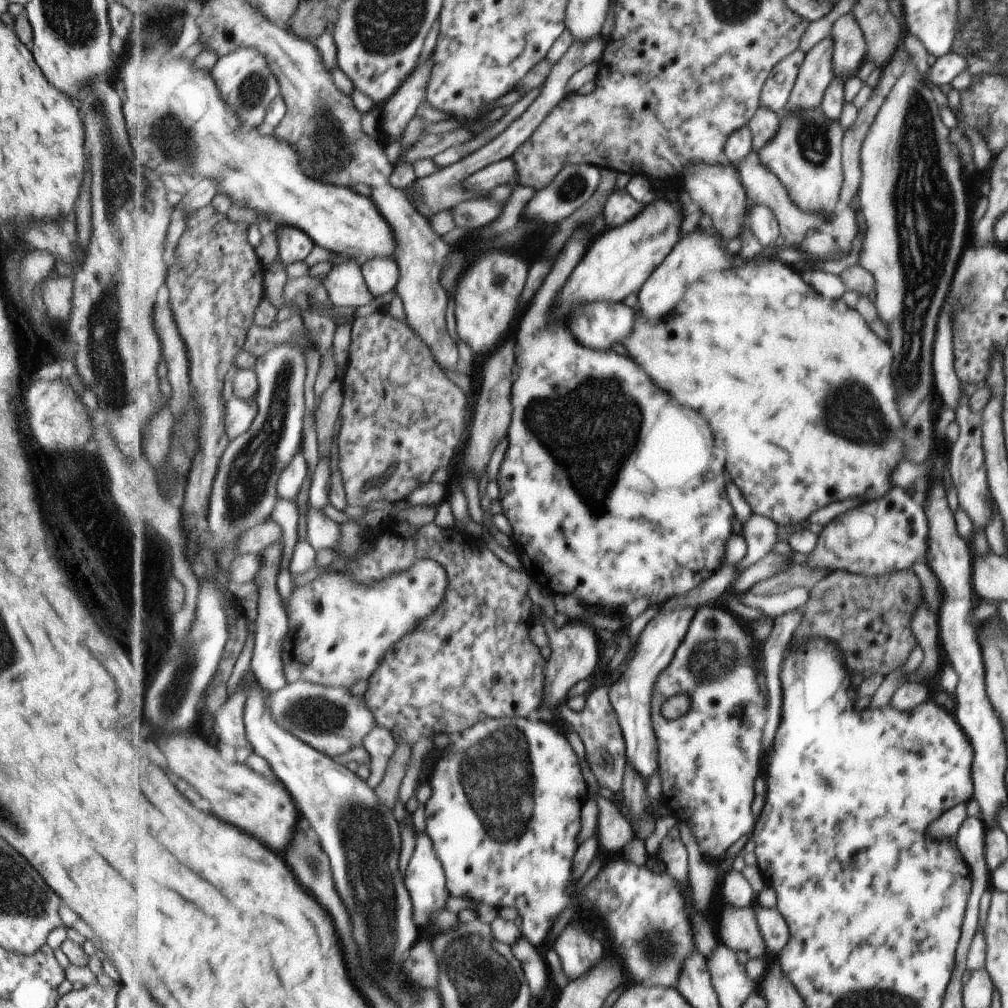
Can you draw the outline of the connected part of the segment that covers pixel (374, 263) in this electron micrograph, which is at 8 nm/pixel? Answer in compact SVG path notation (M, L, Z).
M393 257L373 258L362 262L365 283L374 297L381 298L389 292L396 291L401 278L401 268L397 266L397 262L393 262Z

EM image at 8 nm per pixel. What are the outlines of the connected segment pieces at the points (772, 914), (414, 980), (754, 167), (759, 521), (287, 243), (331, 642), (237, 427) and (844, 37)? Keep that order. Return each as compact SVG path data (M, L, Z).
M757 906L757 918L761 922L761 932L769 942L773 952L781 952L791 938L790 929L778 908Z
M429 938L419 939L419 944L413 946L407 954L407 960L403 964L405 970L405 982L411 982L411 986L421 988L436 988L439 986L439 958L433 954L433 942Z
M754 149L747 160L739 167L740 178L744 183L745 190L748 192L748 198L751 204L766 205L777 218L780 225L781 237L784 238L784 245L788 248L793 248L794 250L801 251L799 248L799 242L805 238L805 233L809 228L815 228L816 230L824 230L823 221L821 220L821 214L815 214L815 212L801 212L793 200L789 198L789 192L787 188L783 186L783 182L767 168L763 166L763 162L759 160L759 153Z
M752 513L743 524L742 536L747 540L748 554L737 564L737 573L729 586L743 571L773 552L773 546L779 542L779 526L771 518Z
M281 226L278 229L279 257L285 265L306 261L315 248L315 242L307 232L295 226Z
M415 559L409 570L391 574L389 578L373 584L355 582L342 571L322 572L307 584L293 589L286 603L290 628L286 644L283 644L285 677L291 681L302 679L319 686L347 689L361 680L369 681L393 646L435 614L445 598L448 584L448 573L434 559Z
M237 396L231 397L226 404L227 416L225 416L225 430L229 440L233 441L240 438L249 428L253 426L257 414L259 414L258 396L253 400L243 400Z
M849 12L839 16L831 28L833 40L831 66L833 77L843 78L843 82L853 76L864 61L865 40L854 17Z

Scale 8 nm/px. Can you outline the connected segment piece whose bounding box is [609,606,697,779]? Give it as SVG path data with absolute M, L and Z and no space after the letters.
M695 606L677 608L671 612L659 614L653 622L649 622L647 630L641 636L641 644L639 644L635 662L631 664L631 668L627 670L623 680L613 684L609 690L626 744L627 763L631 766L631 770L635 770L637 774L643 774L645 779L651 778L655 771L660 772L661 768L659 738L655 732L653 706L651 706L651 694L653 694L653 686L655 686L653 682L655 682L655 678L659 678L659 674L663 673L665 666L671 665L679 646L683 643L685 634L689 631L691 620L695 618L695 612L697 612Z

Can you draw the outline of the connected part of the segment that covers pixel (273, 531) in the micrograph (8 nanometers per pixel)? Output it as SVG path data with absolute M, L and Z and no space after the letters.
M269 520L253 530L247 530L245 534L242 533L235 544L235 550L239 552L239 555L260 554L267 550L271 544L282 540L282 536L281 526L273 520Z

